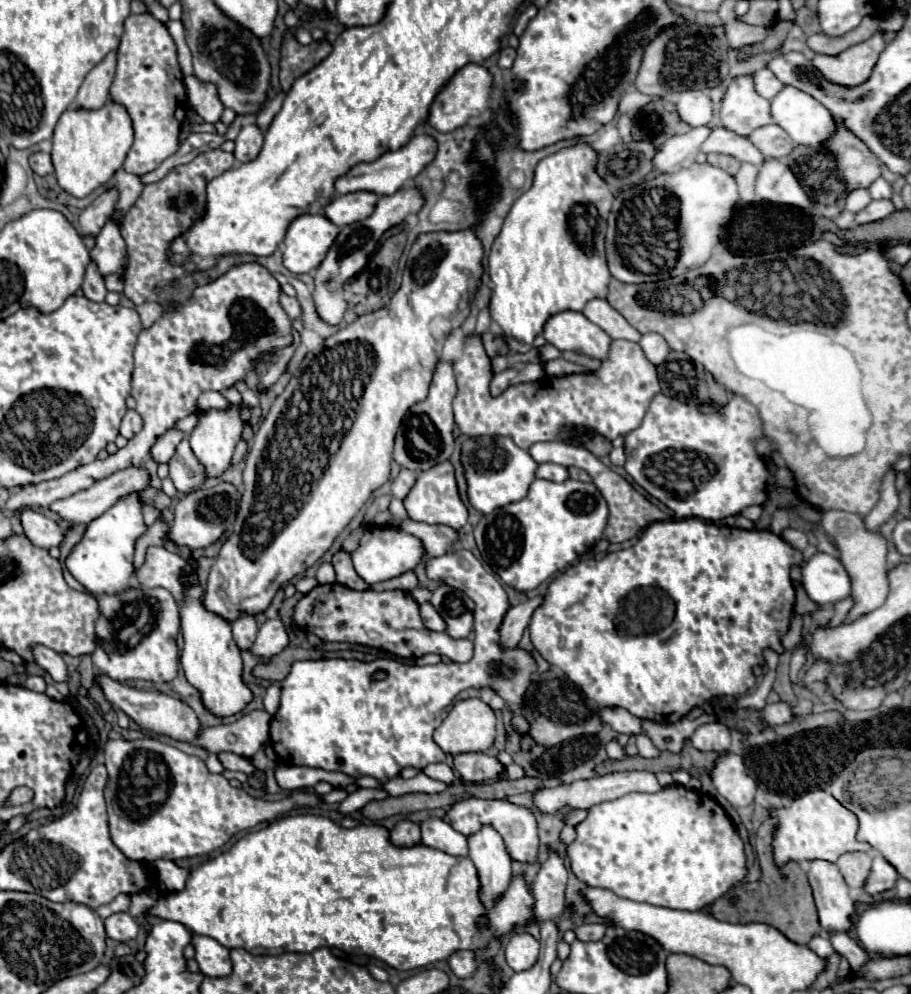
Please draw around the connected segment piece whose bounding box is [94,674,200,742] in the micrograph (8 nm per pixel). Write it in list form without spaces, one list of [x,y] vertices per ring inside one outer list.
[[[96,674],[94,682],[102,688],[108,702],[112,706],[124,710],[142,730],[156,732],[156,734],[168,734],[172,740],[182,740],[182,742],[192,742],[196,738],[196,734],[200,730],[200,722],[198,722],[196,714],[192,712],[192,708],[188,704],[184,704],[182,700],[166,696],[162,692],[146,692],[146,690],[124,686],[120,682],[108,678],[106,674]]]

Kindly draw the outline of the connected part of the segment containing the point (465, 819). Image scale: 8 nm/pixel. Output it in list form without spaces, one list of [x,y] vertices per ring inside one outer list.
[[[464,798],[450,806],[450,810],[444,816],[444,822],[448,822],[456,832],[470,836],[472,832],[480,830],[482,826],[492,826],[504,840],[504,846],[512,860],[518,860],[522,864],[532,864],[538,858],[538,830],[536,830],[536,816],[530,808],[512,804],[508,800],[484,800],[484,798]]]

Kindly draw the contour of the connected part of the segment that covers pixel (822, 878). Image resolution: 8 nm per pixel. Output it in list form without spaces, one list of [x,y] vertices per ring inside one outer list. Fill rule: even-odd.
[[[824,860],[808,862],[808,882],[810,882],[812,892],[814,892],[818,918],[820,918],[822,928],[826,932],[834,932],[834,930],[848,932],[852,928],[852,920],[854,920],[854,902],[848,894],[848,884],[844,882],[838,866],[832,862],[824,862]]]

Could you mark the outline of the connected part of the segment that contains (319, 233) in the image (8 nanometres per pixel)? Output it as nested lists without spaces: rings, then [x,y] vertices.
[[[322,214],[296,218],[284,236],[284,266],[294,274],[312,272],[326,256],[338,232],[340,228]]]

